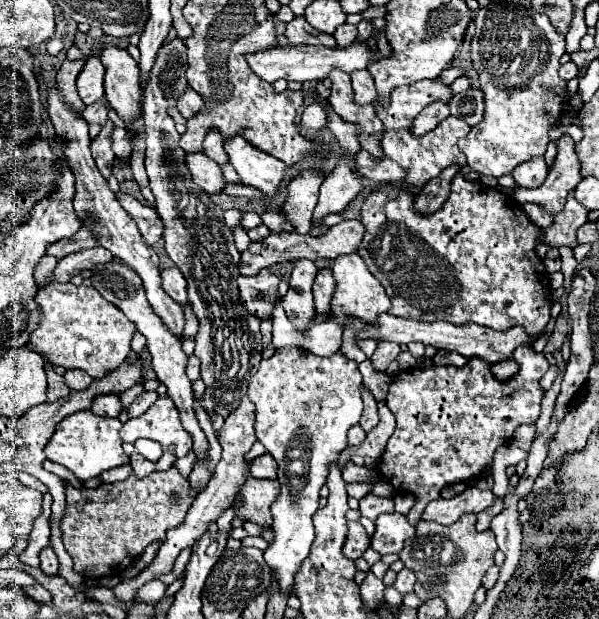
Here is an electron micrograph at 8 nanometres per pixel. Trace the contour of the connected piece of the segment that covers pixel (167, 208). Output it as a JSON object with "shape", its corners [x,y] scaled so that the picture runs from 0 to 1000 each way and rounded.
{"shape":[[[299,60],[285,69],[272,69],[262,86],[262,99],[252,111],[252,128],[242,141],[239,192],[242,192],[242,273],[249,302],[259,315],[259,338],[275,360],[275,405],[282,418],[306,438],[312,451],[316,493],[332,515],[332,535],[326,541],[326,574],[336,580],[336,612],[346,628],[339,638],[339,658],[349,670],[369,670],[379,677],[412,635],[412,616],[426,606],[439,554],[436,554],[436,515],[412,506],[399,489],[399,405],[389,393],[389,373],[376,363],[372,338],[359,334],[346,312],[339,312],[322,292],[309,267],[309,247],[299,241],[299,215],[292,195],[282,189],[279,173],[289,173],[299,153],[312,141],[312,76]]]}

